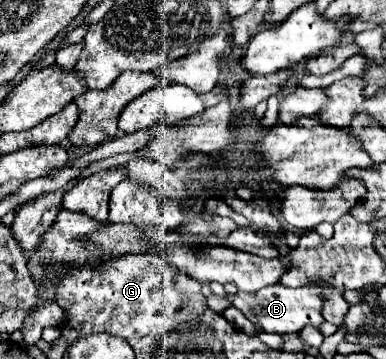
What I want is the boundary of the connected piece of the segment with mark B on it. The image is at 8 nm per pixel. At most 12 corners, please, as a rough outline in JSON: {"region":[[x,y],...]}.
{"region":[[277,283],[228,299],[270,333],[320,327],[322,287],[294,289]]}

